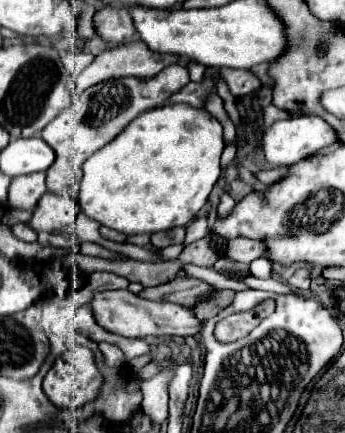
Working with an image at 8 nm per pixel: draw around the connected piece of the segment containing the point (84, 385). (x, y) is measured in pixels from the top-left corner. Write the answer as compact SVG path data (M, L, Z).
M74 346L72 350L64 352L54 366L48 370L46 378L44 378L44 392L50 398L50 402L58 408L82 408L86 402L94 400L98 396L98 388L102 384L102 376L96 368L94 362L94 354L88 348L82 346Z

